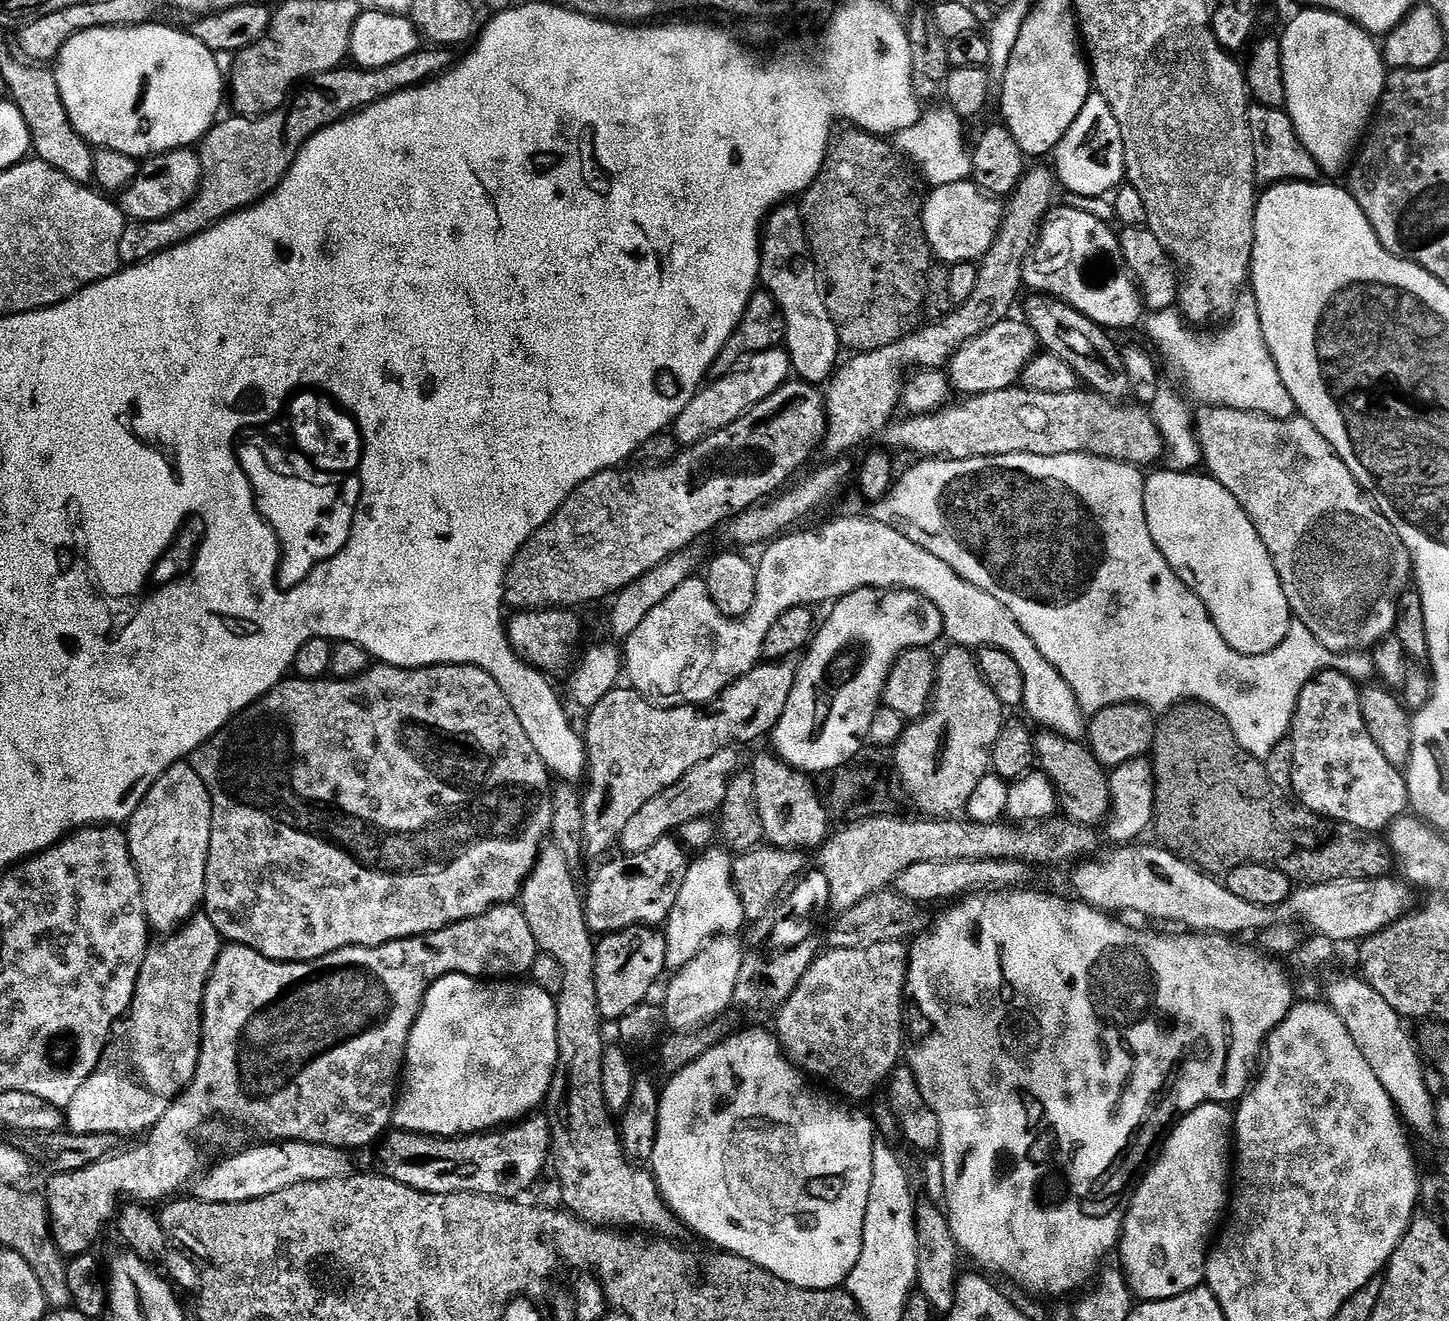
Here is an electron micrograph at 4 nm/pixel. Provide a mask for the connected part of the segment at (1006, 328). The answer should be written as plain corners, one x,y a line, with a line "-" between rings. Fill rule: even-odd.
1009,318
990,326
986,334
978,334
957,350
946,365
946,375
951,387
965,397
981,396
1013,387
1021,379
1024,367
1037,355
1038,341
1023,319

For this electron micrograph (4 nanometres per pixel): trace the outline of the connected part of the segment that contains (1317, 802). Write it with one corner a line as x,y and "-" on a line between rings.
1319,672
1317,676
1310,682
1306,682
1306,686
1302,690
1302,694
1298,698
1298,706
1296,713
1292,719
1292,731
1290,739
1294,744
1294,762
1293,762
1293,780
1291,791
1296,792
1295,799
1304,807
1309,808
1311,812
1317,812
1319,816
1325,820
1334,820
1342,824
1349,824
1352,828
1359,828
1361,832
1376,834
1380,828
1387,829
1388,825
1396,819
1397,816
1405,815
1408,803
1408,783
1403,771
1400,772
1387,759
1389,758
1385,752
1378,750
1378,746
1374,746
1374,740
1370,738
1370,734
1366,730
1364,719
1362,718
1362,710
1360,709
1360,688
1357,681
1353,677
1342,674
1341,672

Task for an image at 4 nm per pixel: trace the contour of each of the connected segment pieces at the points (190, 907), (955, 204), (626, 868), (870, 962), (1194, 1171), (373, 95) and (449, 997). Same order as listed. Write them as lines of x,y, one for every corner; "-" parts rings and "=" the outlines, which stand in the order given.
188,762
170,766
127,820
130,854
142,882
144,912
153,933
171,934
183,928
203,905
211,829
210,790
=
972,181
947,183
925,197
921,207
921,228
933,257
947,266
978,262
989,252
1004,218
1003,203
987,196
=
665,838
654,842
650,850
620,854
617,860
609,859
596,872
596,877
589,882
583,893
584,913
588,928
594,934
621,932
627,928
641,926
660,926
667,921
670,910
674,910
674,902
678,902
678,893
682,891
682,882
688,873
689,853
683,843
676,838
=
891,940
890,942
878,942
870,946
862,946
861,948
832,948
831,950
821,951
816,961
810,966
810,970
806,970
806,974
802,974
802,982
798,982
798,986
794,990
794,994
790,994
790,998
786,998
786,1002
775,1013
776,1028
774,1027
774,1035
780,1041
785,1056
796,1065
797,1068
803,1070
809,1077
821,1076
824,1080
832,1080
832,1084
841,1092
841,1097
852,1100
864,1100
876,1087
883,1085
891,1076
892,1071
901,1063
902,1057
906,1052
906,1039
904,1040
904,1016
906,1020
906,997
904,987
908,981
908,948
901,941
=
1203,1104
1175,1121
1152,1169
1137,1183
1132,1205
1124,1216
1124,1231
1120,1234
1119,1263
1137,1301
1178,1298
1178,1294
1186,1294
1205,1283
1204,1267
1208,1265
1210,1245
1230,1204
1230,1165
1233,1160
1234,1116
1225,1105
=
424,46
419,52
390,66
366,69
341,66
303,81
302,87
291,99
267,116
249,118
233,115
232,120
221,119
213,124
198,145
204,171
200,193
182,210
166,218
125,223
122,242
118,242
121,265
144,264
174,246
193,240
198,234
213,228
219,220
244,208
251,208
279,186
296,160
297,151
314,134
348,116
355,116
379,100
435,80
454,63
454,56
448,52
451,51
444,46
=
455,972
434,981
424,999
422,1010
412,1027
408,1039
408,1055
406,1057
406,1076
412,1079
412,1088
401,1087
398,1092
396,1109
392,1112
392,1123
402,1132
422,1132
426,1136
455,1138
465,1134
483,1134
489,1130
499,1129
513,1122
519,1122
525,1116
535,1113
536,1108
545,1103
552,1085
552,1074
558,1062
558,1010
556,997
551,996
531,982
489,982
484,978
463,976

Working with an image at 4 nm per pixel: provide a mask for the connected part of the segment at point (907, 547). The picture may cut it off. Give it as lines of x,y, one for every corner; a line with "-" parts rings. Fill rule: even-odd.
844,516
813,532
796,530
767,545
768,612
753,610
736,618
736,628
740,630
740,642
744,646
742,650
750,650
748,658
763,657
766,634
770,634
770,626
774,626
774,622
778,622
786,610
827,605
859,588
904,588
908,592
920,593
934,604
944,619
944,636
952,639
949,641
953,645
969,650
997,648
1014,658
1018,670
1022,672
1022,708
1028,711
1027,719
1033,725
1040,724
1036,726
1056,732
1068,740
1083,741
1086,736
1086,714
1078,706
1074,690
1070,690
1062,674
1058,674
1058,670
1050,666
1046,658
1042,658
1038,646
1034,646
1026,630
1018,626
1010,610
1006,610
1006,606
1002,606
994,594
986,594
986,590
966,582
966,578
946,566
942,558
918,546
918,542
910,542
910,538
894,530
894,526
868,516

